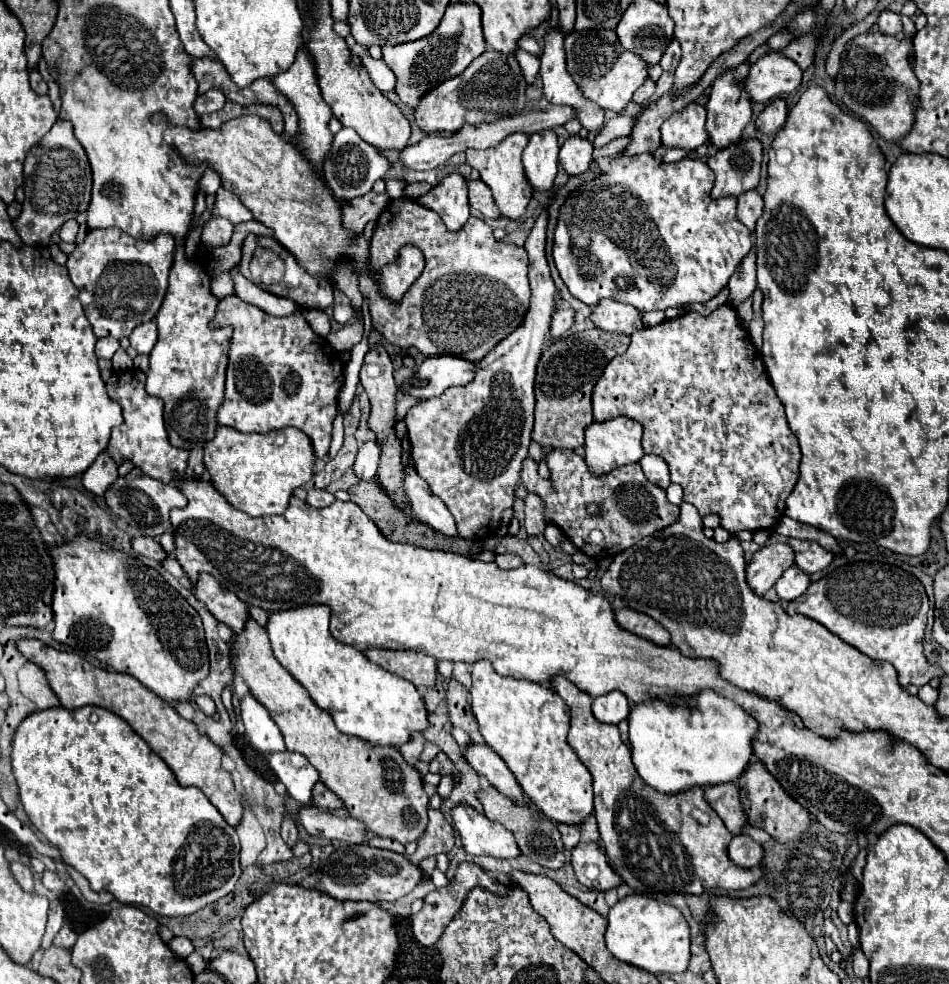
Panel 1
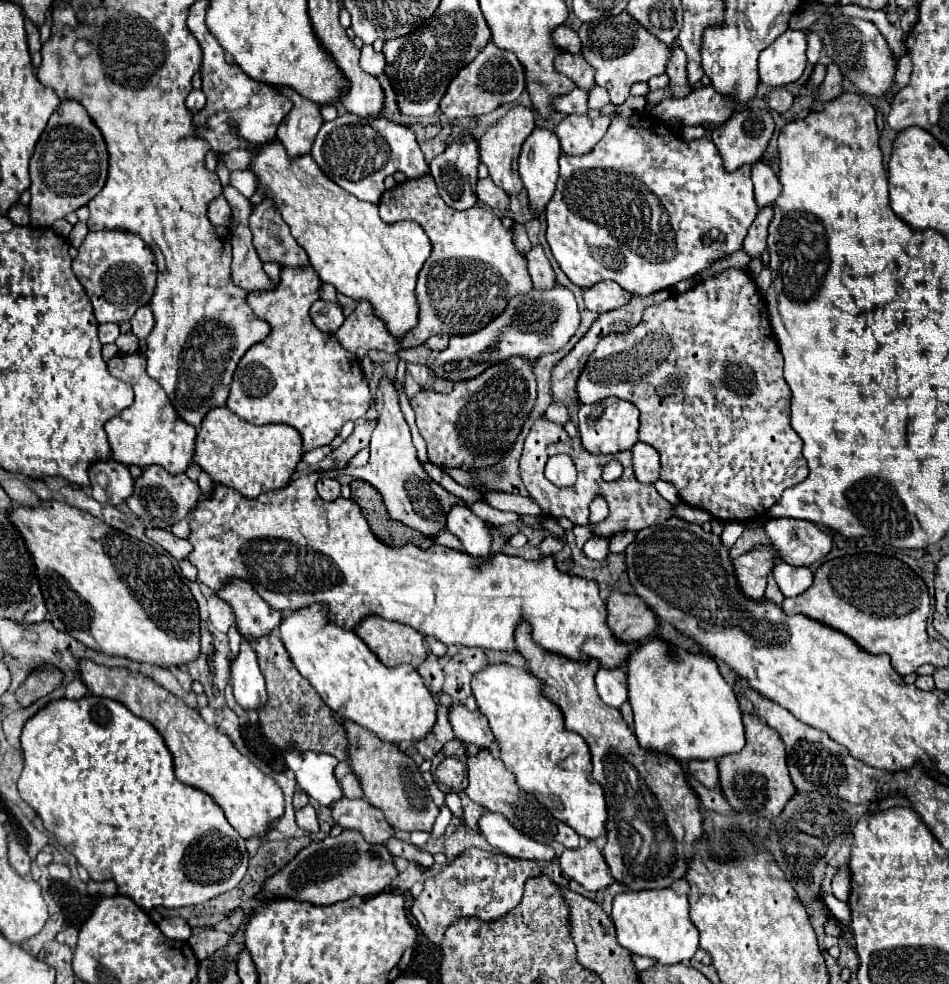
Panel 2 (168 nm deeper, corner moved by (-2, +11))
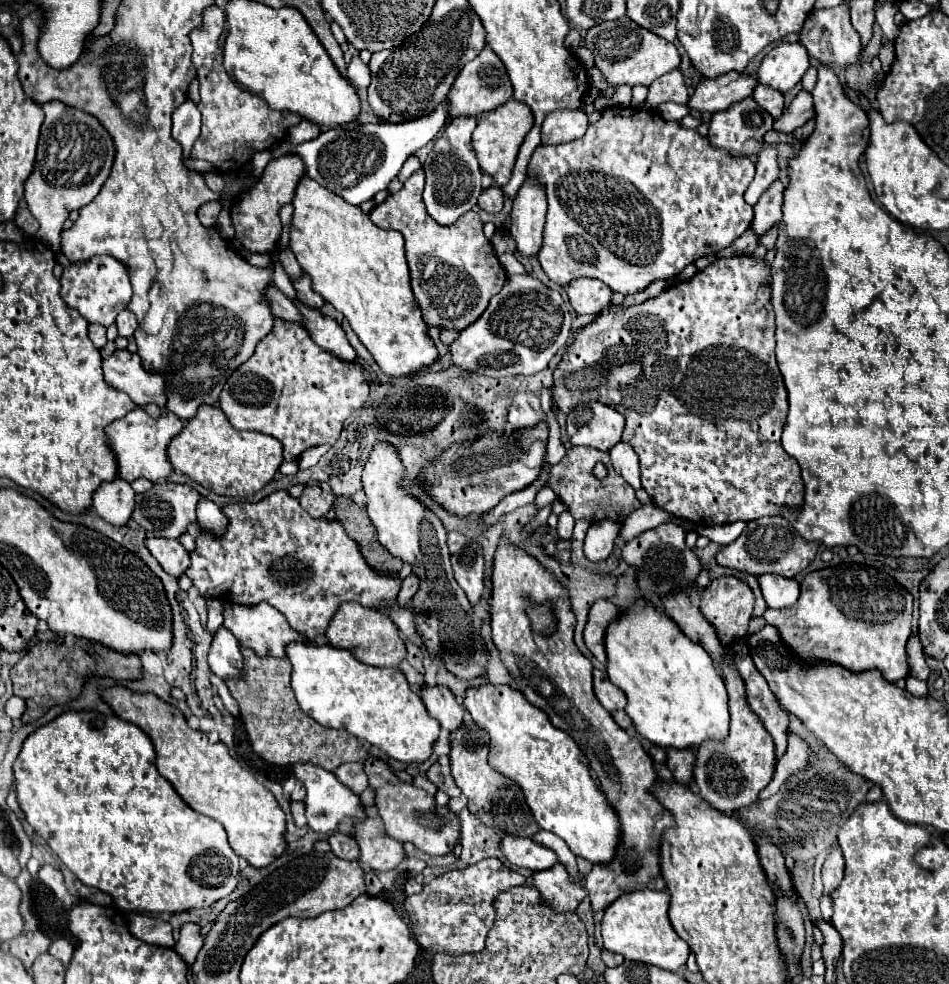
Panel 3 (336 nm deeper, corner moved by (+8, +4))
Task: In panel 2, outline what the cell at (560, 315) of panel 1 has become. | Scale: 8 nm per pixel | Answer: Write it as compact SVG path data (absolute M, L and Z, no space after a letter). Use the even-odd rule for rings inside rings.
M556 285L552 289L530 289L524 295L514 295L506 309L472 335L454 335L450 345L438 353L432 369L450 381L466 381L484 373L488 367L502 363L510 357L536 361L542 355L562 349L580 325L580 311L570 289Z

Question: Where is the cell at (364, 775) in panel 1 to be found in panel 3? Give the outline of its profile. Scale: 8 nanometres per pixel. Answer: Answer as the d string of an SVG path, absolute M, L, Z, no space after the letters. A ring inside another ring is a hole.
M368 754L366 762L364 762L364 770L368 774L370 788L376 792L374 802L376 802L378 814L386 826L386 832L394 840L412 842L416 848L420 848L432 856L444 856L454 850L454 844L460 838L460 820L456 814L452 814L448 810L448 820L440 822L440 818L436 814L434 798L428 796L424 790L416 788L414 784L404 784L384 760L374 758L372 754Z

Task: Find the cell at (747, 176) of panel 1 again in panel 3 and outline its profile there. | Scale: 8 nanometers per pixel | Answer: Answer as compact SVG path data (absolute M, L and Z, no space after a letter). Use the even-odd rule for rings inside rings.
M746 98L734 106L730 106L728 110L722 110L722 114L714 114L710 120L710 128L708 128L708 140L710 146L720 148L730 152L732 156L752 156L752 154L760 154L762 150L762 138L764 134L772 128L772 116L762 110L752 98Z

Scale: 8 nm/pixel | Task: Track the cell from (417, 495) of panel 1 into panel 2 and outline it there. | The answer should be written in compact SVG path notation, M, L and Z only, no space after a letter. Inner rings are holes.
M462 505L452 507L452 511L448 513L448 519L452 519L448 525L448 531L460 539L464 553L472 555L474 559L486 561L490 555L490 543L492 543L492 535L486 523L480 517L476 517L468 507L462 507Z

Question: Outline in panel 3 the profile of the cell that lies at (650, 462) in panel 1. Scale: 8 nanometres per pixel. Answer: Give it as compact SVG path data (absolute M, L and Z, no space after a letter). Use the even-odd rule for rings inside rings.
M618 442L612 450L610 450L610 458L612 458L612 466L618 474L622 474L622 478L634 488L640 490L640 462L638 462L638 454L632 450L632 446L628 446L626 442Z

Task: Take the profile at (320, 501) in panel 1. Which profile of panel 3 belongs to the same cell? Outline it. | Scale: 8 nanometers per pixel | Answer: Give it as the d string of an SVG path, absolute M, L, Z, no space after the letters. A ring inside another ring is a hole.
M314 482L314 484L308 484L300 496L300 504L304 510L308 510L310 516L314 518L320 518L324 516L330 506L334 502L334 494L332 494L332 488L326 484L326 482Z

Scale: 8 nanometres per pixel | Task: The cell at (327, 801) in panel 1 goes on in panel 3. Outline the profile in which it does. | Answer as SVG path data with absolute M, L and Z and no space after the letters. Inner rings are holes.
M342 764L342 766L338 766L334 770L334 774L344 786L354 790L354 794L360 794L368 786L368 778L364 774L364 766L362 764Z

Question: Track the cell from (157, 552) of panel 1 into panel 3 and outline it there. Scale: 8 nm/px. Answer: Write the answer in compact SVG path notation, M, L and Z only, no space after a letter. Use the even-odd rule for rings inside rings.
M148 538L146 548L152 552L152 556L160 562L160 566L170 576L182 576L184 570L190 566L190 556L184 550L184 546L178 540L166 540L166 538Z

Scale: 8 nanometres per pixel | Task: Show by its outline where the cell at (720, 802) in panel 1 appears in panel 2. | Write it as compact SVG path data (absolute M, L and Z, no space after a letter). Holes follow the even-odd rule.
M706 759L706 761L688 761L688 769L690 773L706 787L710 789L718 789L718 767L714 759Z

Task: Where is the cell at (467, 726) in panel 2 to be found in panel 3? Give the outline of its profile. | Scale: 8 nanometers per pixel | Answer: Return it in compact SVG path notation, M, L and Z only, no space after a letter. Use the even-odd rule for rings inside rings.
M426 686L422 688L422 702L426 710L440 722L448 732L458 730L464 720L464 708L456 702L454 694L446 686Z

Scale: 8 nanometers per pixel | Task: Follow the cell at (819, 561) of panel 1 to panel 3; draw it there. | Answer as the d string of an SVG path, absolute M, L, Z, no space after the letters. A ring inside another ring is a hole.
M764 516L758 520L748 522L746 530L728 546L724 546L716 560L720 566L726 568L736 568L748 574L766 574L766 572L774 572L774 574L782 574L786 578L794 578L798 576L816 556L818 552L818 542L806 542L798 530L794 526L790 526L784 518L780 516Z

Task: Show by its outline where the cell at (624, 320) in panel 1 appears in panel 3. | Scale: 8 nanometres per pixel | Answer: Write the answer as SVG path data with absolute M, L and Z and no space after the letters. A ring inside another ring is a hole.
M580 278L576 282L570 282L566 286L568 298L572 308L578 314L600 314L604 308L610 306L612 300L612 290L600 282L600 280L590 280L590 278Z

